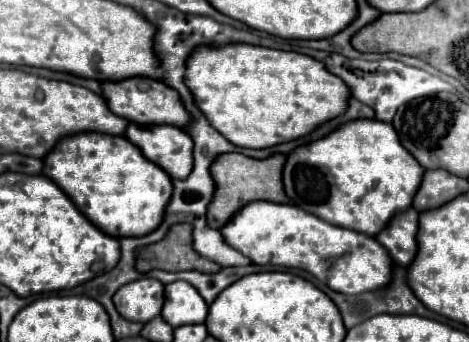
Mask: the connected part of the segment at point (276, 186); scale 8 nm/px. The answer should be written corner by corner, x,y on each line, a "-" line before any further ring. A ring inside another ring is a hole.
237,152
221,154
211,164
211,178
215,182
215,194
211,204
207,206
207,224
211,228
221,228
227,224
227,220
245,204
253,200
269,200
279,204
289,204
289,198
285,196
283,182
281,182
281,170
285,164
283,154
273,154
265,160
255,160

